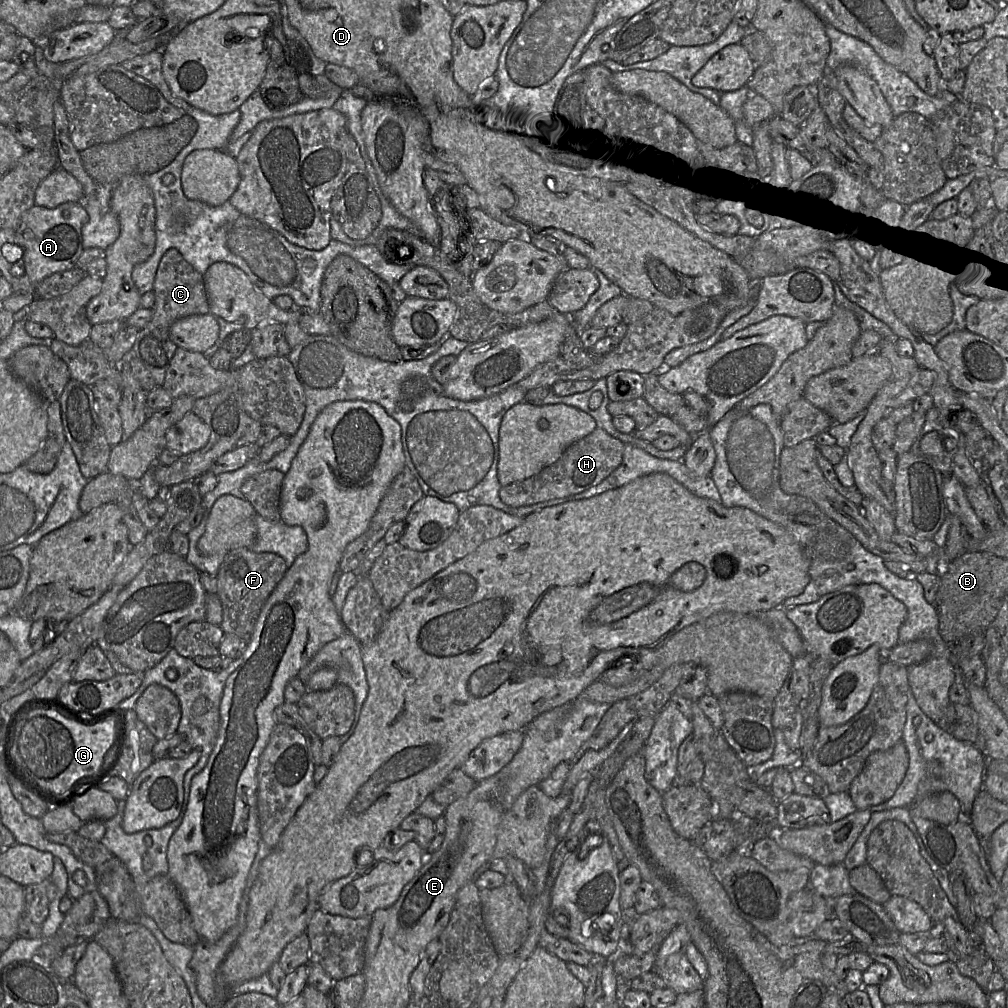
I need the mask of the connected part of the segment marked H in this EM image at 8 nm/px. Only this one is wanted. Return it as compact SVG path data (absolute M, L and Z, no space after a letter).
M597 427L586 437L571 444L568 448L566 448L564 453L556 462L545 467L538 474L524 480L502 486L500 489L500 498L509 506L521 507L584 492L600 484L621 464L623 460L624 449L625 444L621 440L611 436L605 430Z

